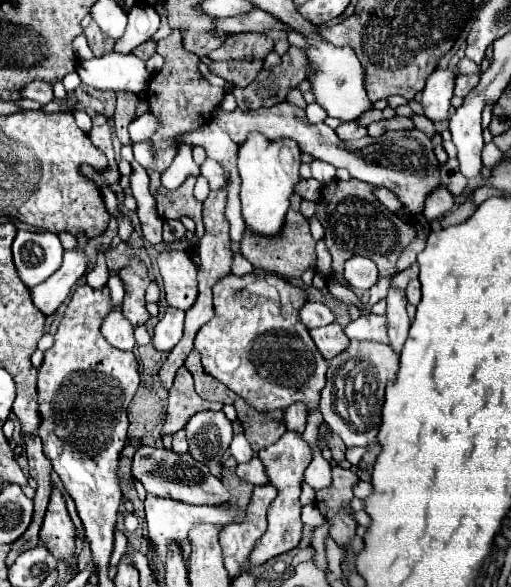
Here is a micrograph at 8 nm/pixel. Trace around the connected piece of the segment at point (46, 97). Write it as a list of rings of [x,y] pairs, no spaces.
[[[29,82],[27,86],[21,88],[21,98],[29,98],[35,100],[39,104],[49,104],[53,100],[53,86],[47,82]]]

